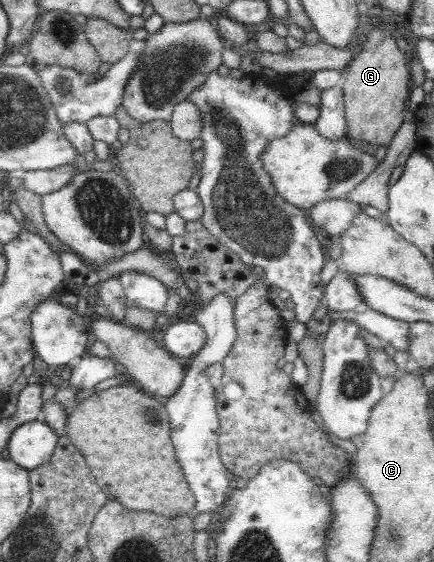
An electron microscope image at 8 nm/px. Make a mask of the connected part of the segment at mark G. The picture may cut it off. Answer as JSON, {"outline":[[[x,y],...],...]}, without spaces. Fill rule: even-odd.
{"outline":[[[382,26],[369,28],[365,41],[355,57],[348,62],[345,68],[346,76],[341,86],[344,120],[346,122],[346,136],[362,142],[367,142],[373,148],[390,144],[390,139],[402,124],[402,110],[406,108],[408,99],[408,78],[410,72],[408,68],[407,56],[396,46],[391,31],[387,31]]]}

